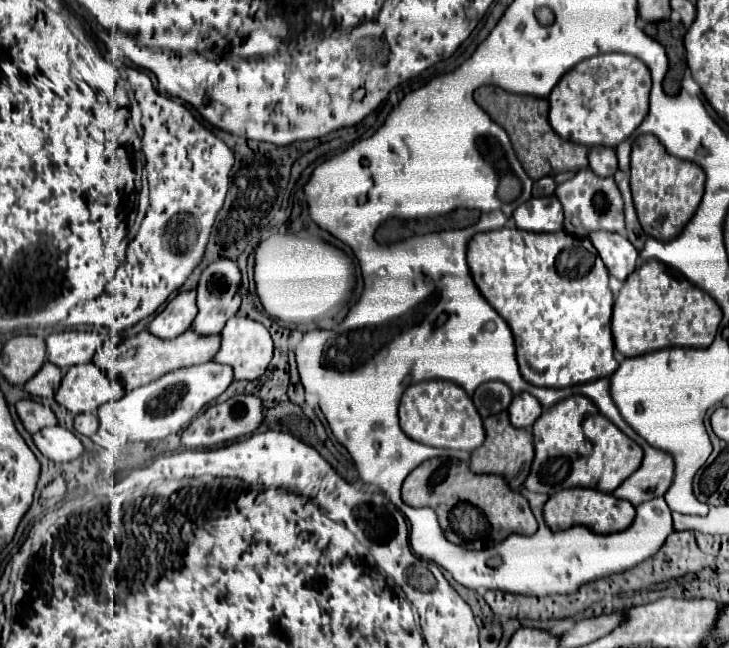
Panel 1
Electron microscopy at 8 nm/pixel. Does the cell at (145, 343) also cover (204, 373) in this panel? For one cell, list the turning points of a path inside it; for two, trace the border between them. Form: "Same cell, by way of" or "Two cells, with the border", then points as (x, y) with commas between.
Two cells, with the border (126, 392), (140, 388), (142, 385), (150, 384), (173, 370), (213, 361)

